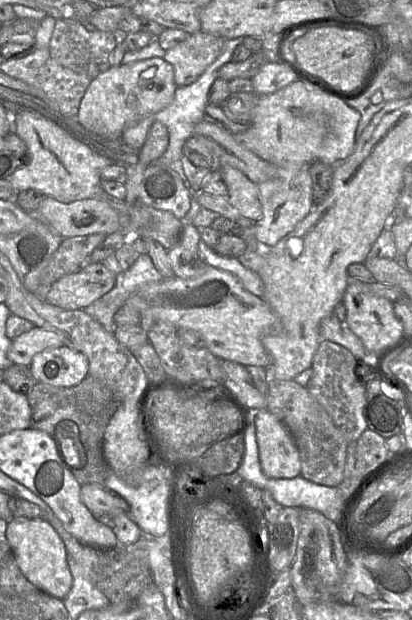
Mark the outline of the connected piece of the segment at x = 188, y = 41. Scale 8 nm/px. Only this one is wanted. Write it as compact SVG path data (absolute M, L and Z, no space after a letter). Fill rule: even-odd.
M206 32L188 34L185 40L167 50L163 57L174 69L178 87L196 81L222 52L225 39Z

